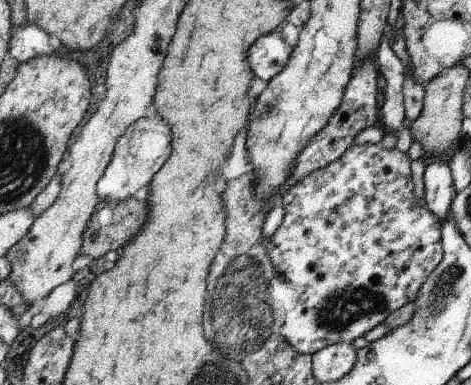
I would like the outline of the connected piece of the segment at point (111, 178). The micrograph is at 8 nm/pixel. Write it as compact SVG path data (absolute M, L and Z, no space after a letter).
M159 116L145 117L131 124L126 134L118 141L113 159L97 185L101 202L117 204L131 198L144 199L148 194L151 180L171 154L171 140L173 140L171 128Z

